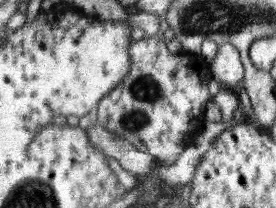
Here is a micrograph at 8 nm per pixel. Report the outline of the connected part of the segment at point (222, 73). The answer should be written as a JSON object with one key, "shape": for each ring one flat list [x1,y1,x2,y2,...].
{"shape":[[231,43,220,44,212,62,213,79,223,88,238,89,243,81,245,69,241,55]]}

